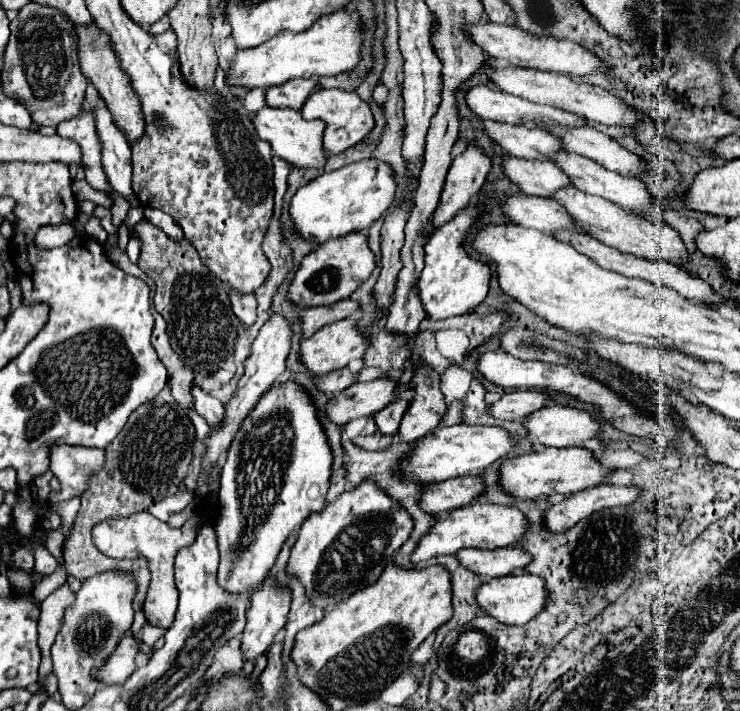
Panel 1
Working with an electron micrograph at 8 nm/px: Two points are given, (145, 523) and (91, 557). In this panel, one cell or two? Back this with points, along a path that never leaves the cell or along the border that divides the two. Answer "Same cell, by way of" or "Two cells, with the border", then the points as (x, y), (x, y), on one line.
Two cells, with the border (144, 557), (135, 559), (111, 558), (103, 554), (95, 546), (92, 533), (93, 528), (98, 523), (113, 518), (128, 518), (133, 514), (146, 511)

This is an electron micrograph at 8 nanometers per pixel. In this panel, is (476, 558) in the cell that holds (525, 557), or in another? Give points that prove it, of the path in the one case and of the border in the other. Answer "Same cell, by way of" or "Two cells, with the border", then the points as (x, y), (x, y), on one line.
Same cell, by way of (522, 560)

